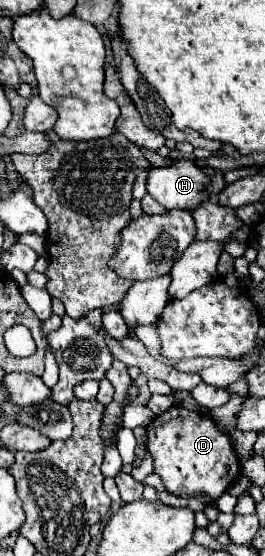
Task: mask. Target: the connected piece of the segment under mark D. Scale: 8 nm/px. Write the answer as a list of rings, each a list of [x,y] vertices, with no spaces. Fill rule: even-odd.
[[[173,405],[153,419],[147,427],[147,449],[153,457],[155,473],[161,477],[165,489],[175,495],[203,491],[213,499],[219,499],[241,475],[241,463],[231,439],[219,431],[209,415],[185,409],[181,405]]]

